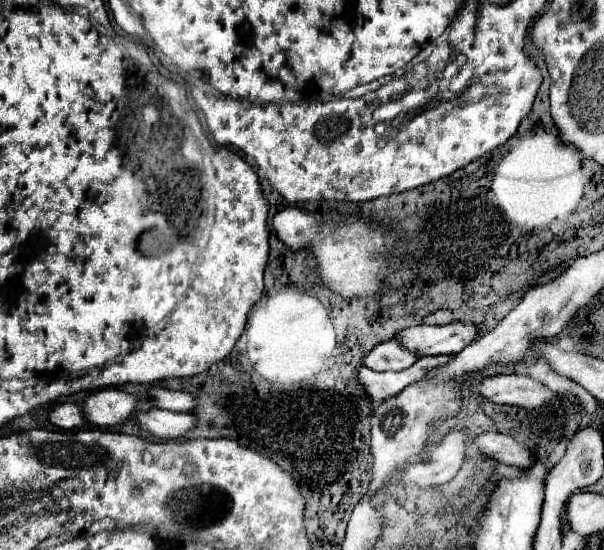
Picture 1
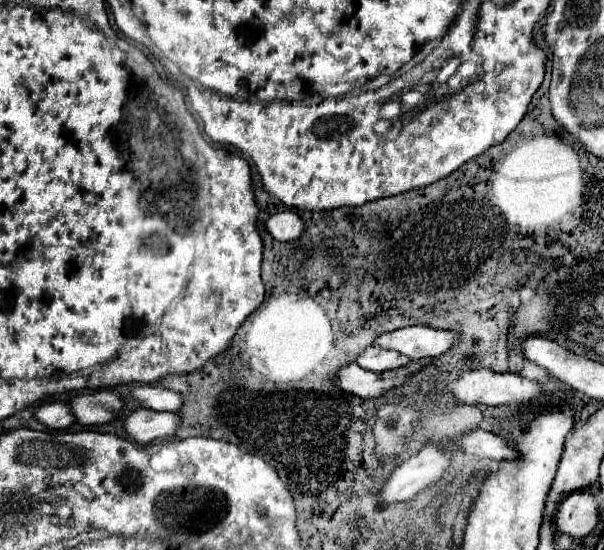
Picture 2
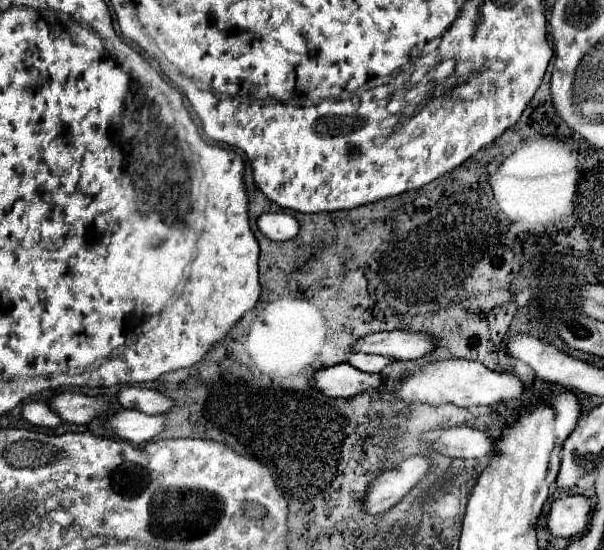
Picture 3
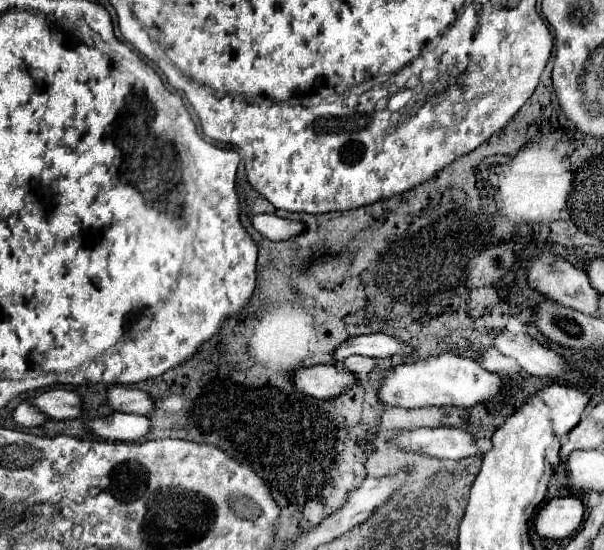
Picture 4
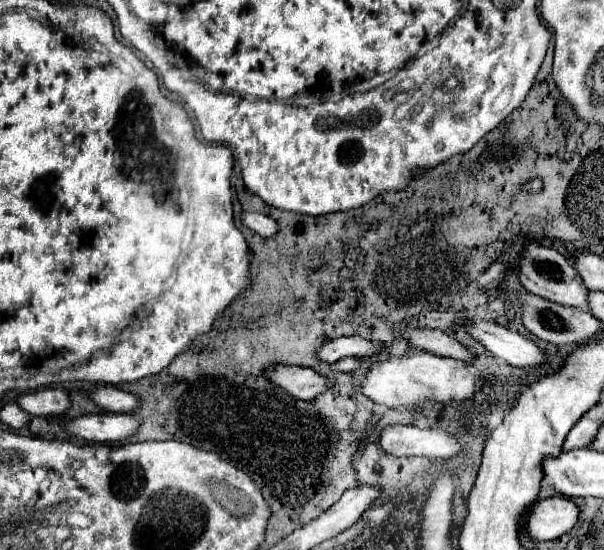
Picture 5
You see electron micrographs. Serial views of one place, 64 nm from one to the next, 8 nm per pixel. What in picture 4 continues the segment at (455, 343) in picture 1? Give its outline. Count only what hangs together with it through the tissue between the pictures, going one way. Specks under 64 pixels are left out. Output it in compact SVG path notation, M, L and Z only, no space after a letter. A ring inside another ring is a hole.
M368 334L368 336L348 338L346 342L342 342L332 352L332 356L334 356L336 362L342 362L344 358L348 358L352 354L372 356L372 358L386 358L386 356L408 354L408 352L410 352L410 348L406 348L402 340L390 338L390 336L382 336L382 334Z

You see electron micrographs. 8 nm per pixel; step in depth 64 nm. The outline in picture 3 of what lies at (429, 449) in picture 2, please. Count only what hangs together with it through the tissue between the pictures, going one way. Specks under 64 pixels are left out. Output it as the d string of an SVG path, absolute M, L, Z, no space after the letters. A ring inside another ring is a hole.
M412 456L404 460L400 466L382 472L378 478L374 478L366 490L364 498L364 510L368 514L380 514L394 506L402 496L408 494L408 490L422 480L426 474L430 462L424 456Z

